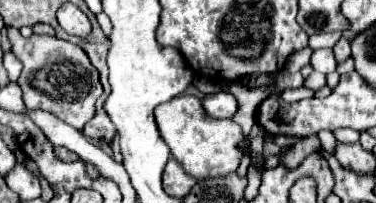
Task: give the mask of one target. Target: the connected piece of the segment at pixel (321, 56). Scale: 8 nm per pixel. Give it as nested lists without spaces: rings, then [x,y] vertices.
[[[316,49],[316,51],[312,53],[310,65],[314,67],[314,71],[320,71],[320,73],[324,73],[324,75],[336,71],[336,59],[334,59],[332,49]]]

